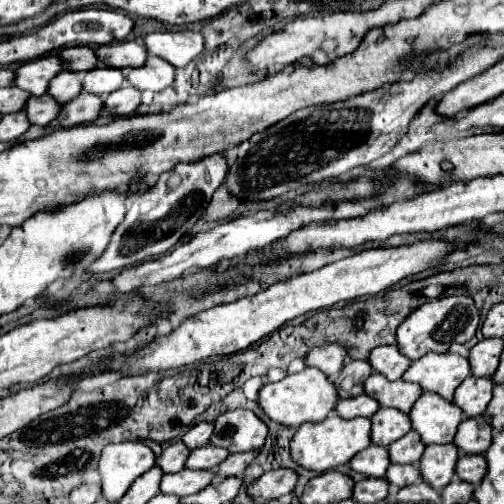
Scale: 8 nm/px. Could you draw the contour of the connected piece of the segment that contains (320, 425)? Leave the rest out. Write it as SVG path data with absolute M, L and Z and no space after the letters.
M330 414L322 422L306 422L298 428L296 436L292 438L292 444L290 444L292 458L308 470L316 470L316 472L332 470L340 464L350 462L354 454L358 454L360 450L364 450L366 446L372 444L370 426L372 426L370 418L360 416L360 418L346 420L346 418L340 418L338 414L334 414L334 416Z

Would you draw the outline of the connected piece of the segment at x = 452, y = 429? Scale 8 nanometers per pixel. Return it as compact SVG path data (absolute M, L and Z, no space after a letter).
M424 392L412 406L410 420L424 444L448 444L462 422L462 410L438 394Z

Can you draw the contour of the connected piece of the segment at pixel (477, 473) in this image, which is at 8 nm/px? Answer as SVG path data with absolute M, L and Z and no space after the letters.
M464 454L460 456L460 462L456 466L456 476L460 480L466 480L470 484L480 484L480 478L484 478L484 470L488 466L484 466L484 456L480 454Z

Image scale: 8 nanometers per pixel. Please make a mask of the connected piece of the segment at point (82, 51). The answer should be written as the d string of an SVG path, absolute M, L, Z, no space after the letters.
M68 46L60 52L60 58L72 72L88 72L100 64L90 46Z

